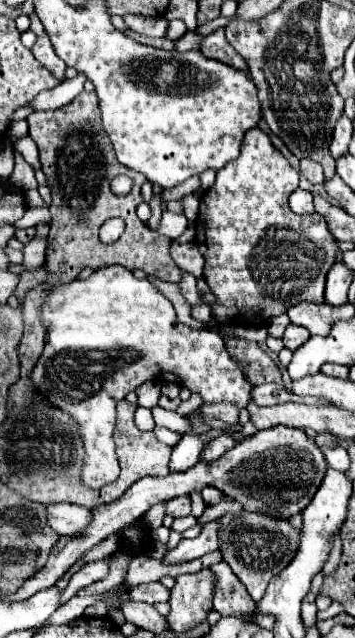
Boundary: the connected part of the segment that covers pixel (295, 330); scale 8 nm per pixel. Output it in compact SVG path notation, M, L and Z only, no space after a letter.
M288 325L286 333L284 333L284 345L286 345L288 349L296 351L302 343L308 341L308 337L310 337L308 329L304 329L304 327L300 327L300 325Z

